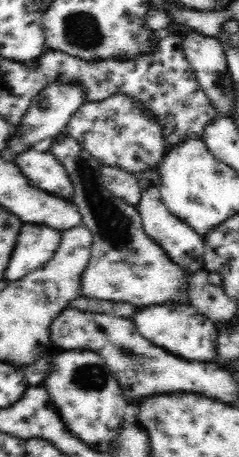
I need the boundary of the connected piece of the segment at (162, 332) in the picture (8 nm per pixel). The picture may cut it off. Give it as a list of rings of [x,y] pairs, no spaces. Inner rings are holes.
[[[188,301],[151,304],[131,317],[138,332],[152,344],[187,362],[213,363],[216,356],[217,327],[212,319],[198,312]]]

